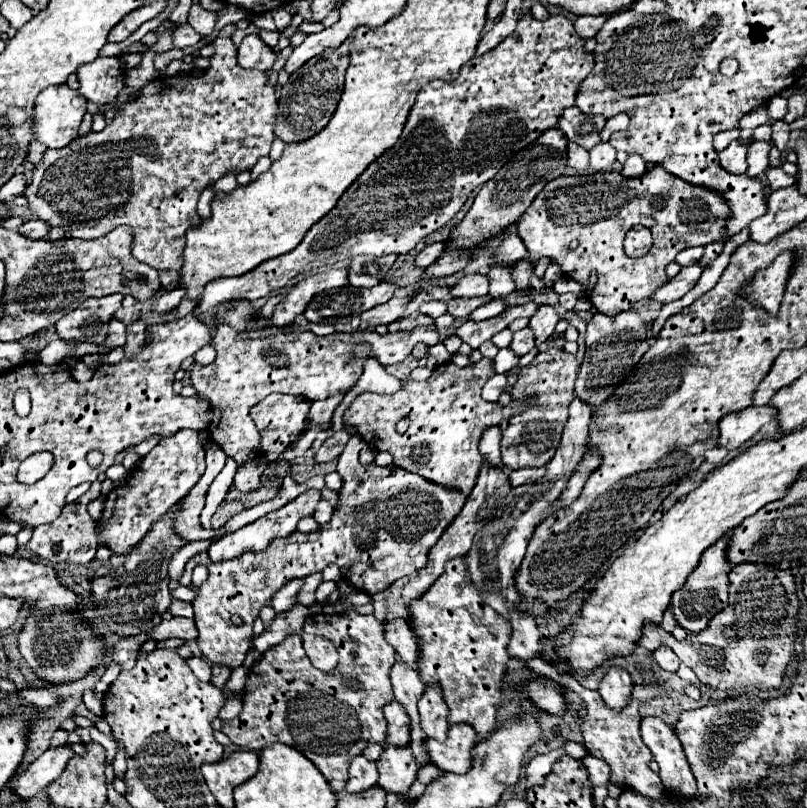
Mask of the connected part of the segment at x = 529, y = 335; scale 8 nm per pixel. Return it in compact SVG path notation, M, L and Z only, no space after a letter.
M524 327L524 329L520 329L520 331L514 333L514 339L512 339L510 349L512 349L516 355L526 355L534 345L536 345L536 341L534 341L534 331L532 331L530 327Z

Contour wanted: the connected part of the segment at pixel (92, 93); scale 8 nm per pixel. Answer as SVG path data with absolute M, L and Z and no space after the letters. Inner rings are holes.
M96 57L76 69L80 93L98 105L112 101L124 89L124 69L118 57Z

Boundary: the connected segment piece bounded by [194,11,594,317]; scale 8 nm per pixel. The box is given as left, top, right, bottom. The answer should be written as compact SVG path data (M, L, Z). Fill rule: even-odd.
M526 11L518 19L516 31L492 51L462 65L458 79L450 83L430 81L420 89L396 145L366 167L366 171L338 199L338 205L308 229L302 245L298 245L292 253L276 257L276 261L258 265L258 269L252 269L252 273L244 273L242 277L226 277L206 283L198 305L194 307L194 315L198 317L216 309L220 303L236 299L256 301L266 297L270 291L284 287L300 273L316 271L322 265L336 263L352 255L366 253L382 257L388 253L410 253L426 235L446 225L460 211L474 187L490 181L498 169L512 159L512 155L536 141L542 131L558 125L562 111L574 105L580 81L584 81L592 69L594 53L584 49L584 39L578 37L568 17L550 15L546 21L538 21L530 11Z

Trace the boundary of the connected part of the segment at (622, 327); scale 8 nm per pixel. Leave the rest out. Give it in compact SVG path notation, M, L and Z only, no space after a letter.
M622 311L612 317L604 313L594 313L586 329L586 357L576 379L578 397L590 401L592 407L598 407L604 399L612 395L614 385L624 381L626 373L636 365L646 349L646 323L638 315L630 311Z

